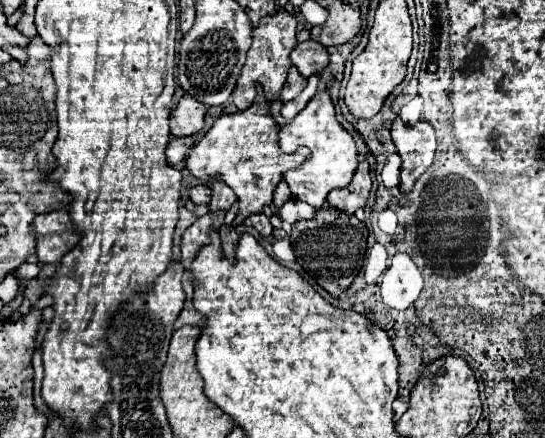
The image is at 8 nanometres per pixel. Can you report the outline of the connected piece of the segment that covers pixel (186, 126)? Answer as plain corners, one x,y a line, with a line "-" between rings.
183,96
171,114
171,134
173,136
193,136
205,126
207,108
195,98

